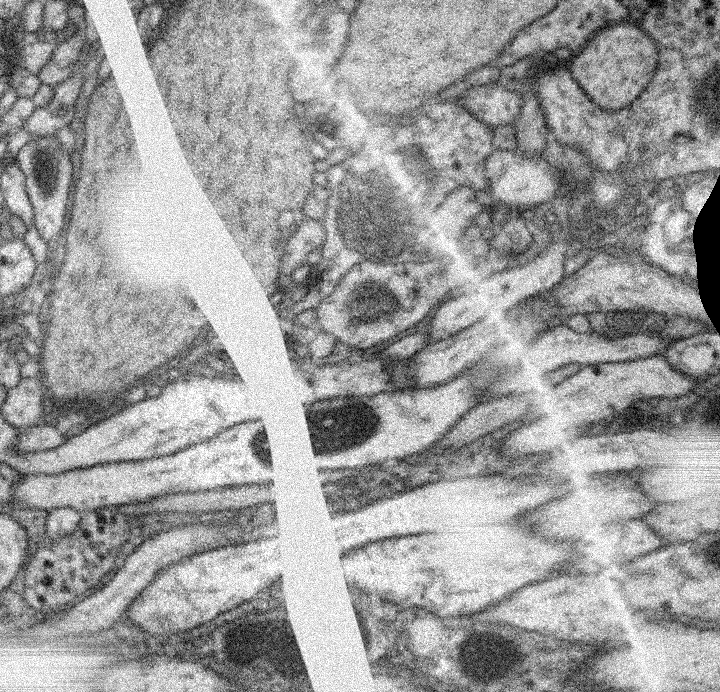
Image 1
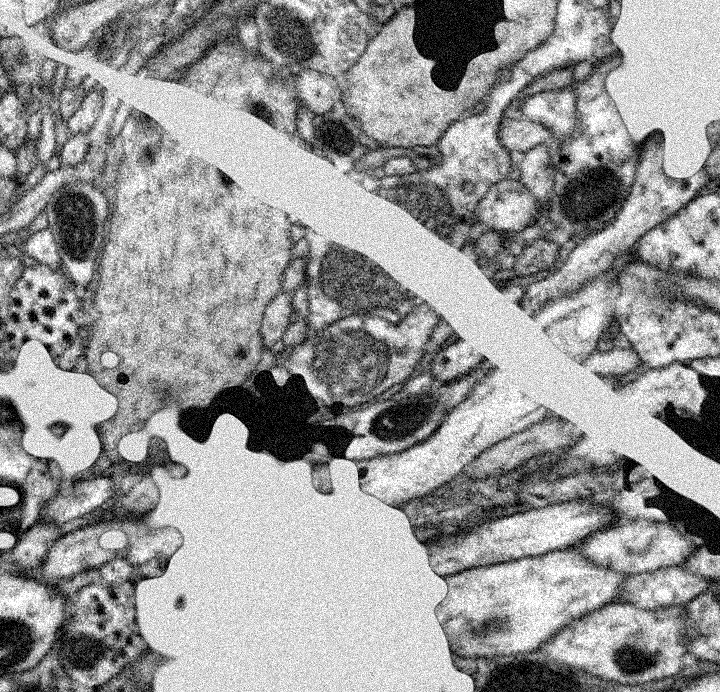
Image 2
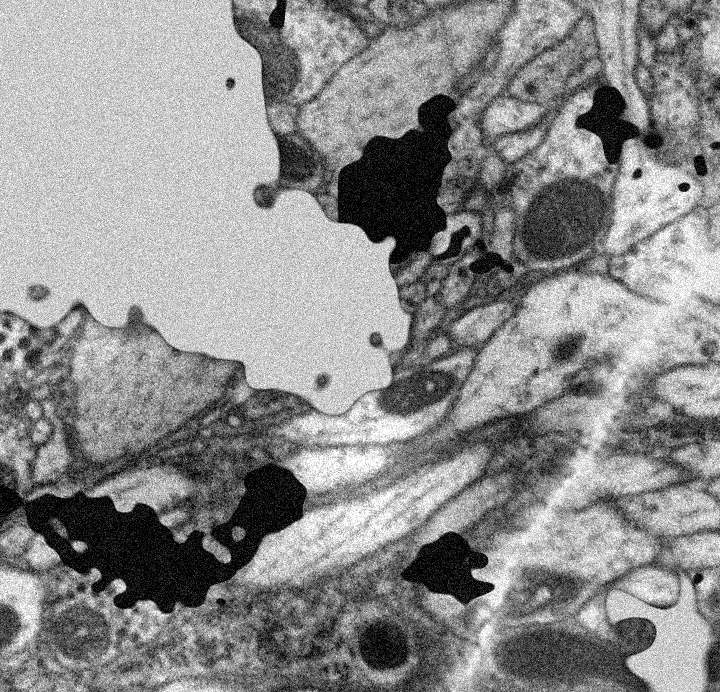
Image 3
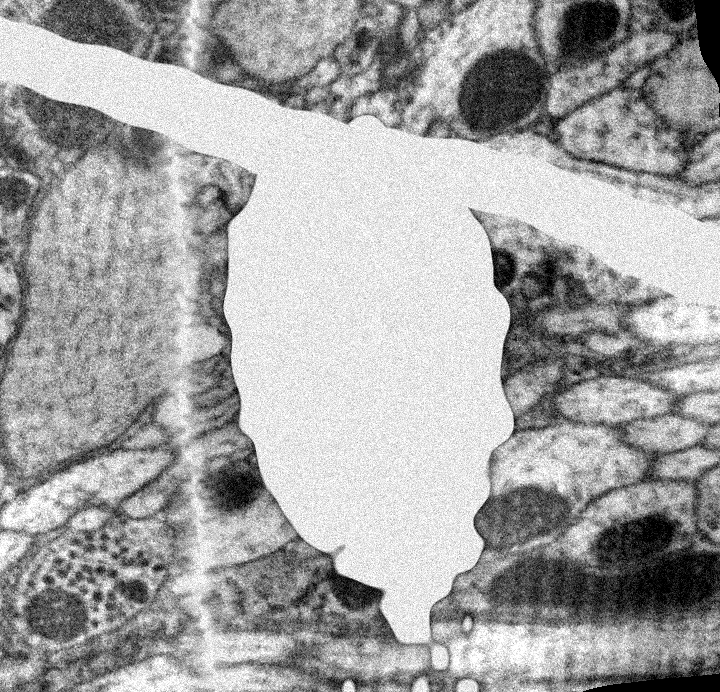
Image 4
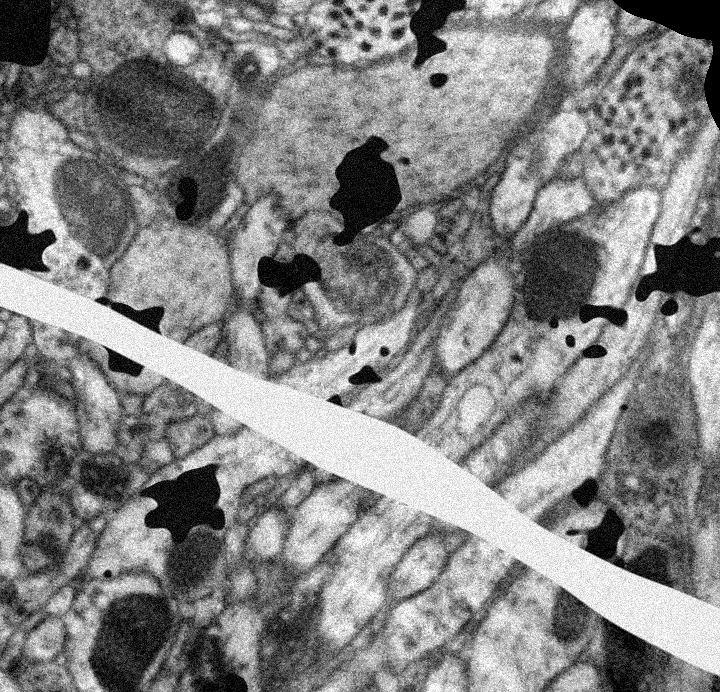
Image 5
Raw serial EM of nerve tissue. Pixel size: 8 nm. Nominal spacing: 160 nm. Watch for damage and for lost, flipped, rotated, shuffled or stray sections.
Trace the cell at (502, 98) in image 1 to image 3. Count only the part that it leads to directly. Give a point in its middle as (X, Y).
(513, 148)

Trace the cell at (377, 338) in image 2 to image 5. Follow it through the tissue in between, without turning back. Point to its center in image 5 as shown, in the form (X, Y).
(354, 279)

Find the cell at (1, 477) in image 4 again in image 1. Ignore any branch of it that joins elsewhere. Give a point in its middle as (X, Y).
(23, 407)

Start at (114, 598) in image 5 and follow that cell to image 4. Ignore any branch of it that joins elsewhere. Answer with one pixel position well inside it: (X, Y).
(579, 14)

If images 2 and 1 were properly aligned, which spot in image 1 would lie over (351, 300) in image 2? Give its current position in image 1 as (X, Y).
(371, 238)

